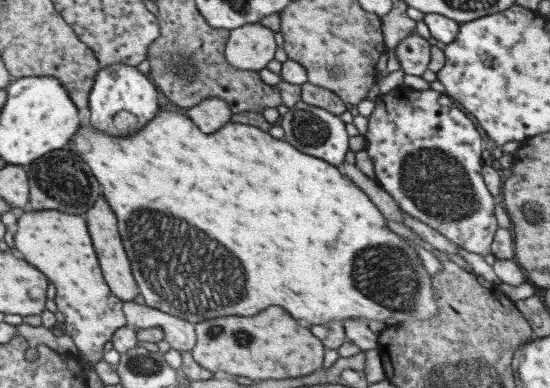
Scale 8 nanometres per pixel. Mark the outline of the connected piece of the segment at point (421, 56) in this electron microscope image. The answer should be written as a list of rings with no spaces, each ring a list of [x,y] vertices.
[[[410,31],[394,47],[394,52],[399,62],[400,69],[407,75],[421,76],[427,69],[430,58],[430,45],[417,32]]]

